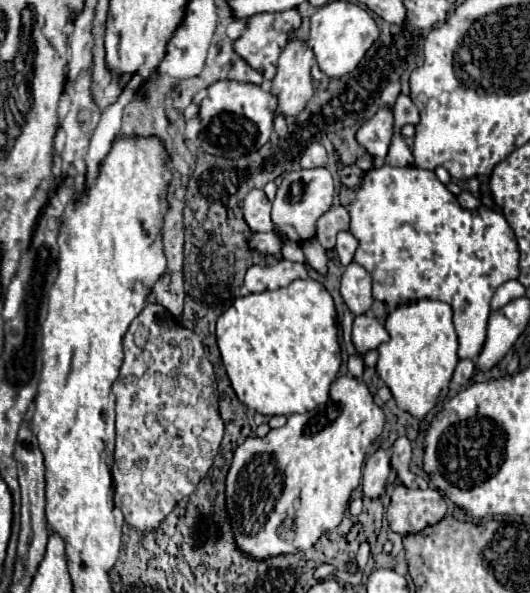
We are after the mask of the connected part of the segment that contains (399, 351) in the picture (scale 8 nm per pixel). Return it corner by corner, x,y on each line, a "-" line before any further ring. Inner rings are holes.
420,299
416,303
402,305
388,315
386,331
390,335
390,341
378,345
380,357
378,357
376,371
380,379
390,387
396,405
402,411
408,411
414,417
424,417
428,411
432,411
438,405
440,399
446,397
452,373
458,365
458,335
452,323
452,307
448,303
430,301
430,299

